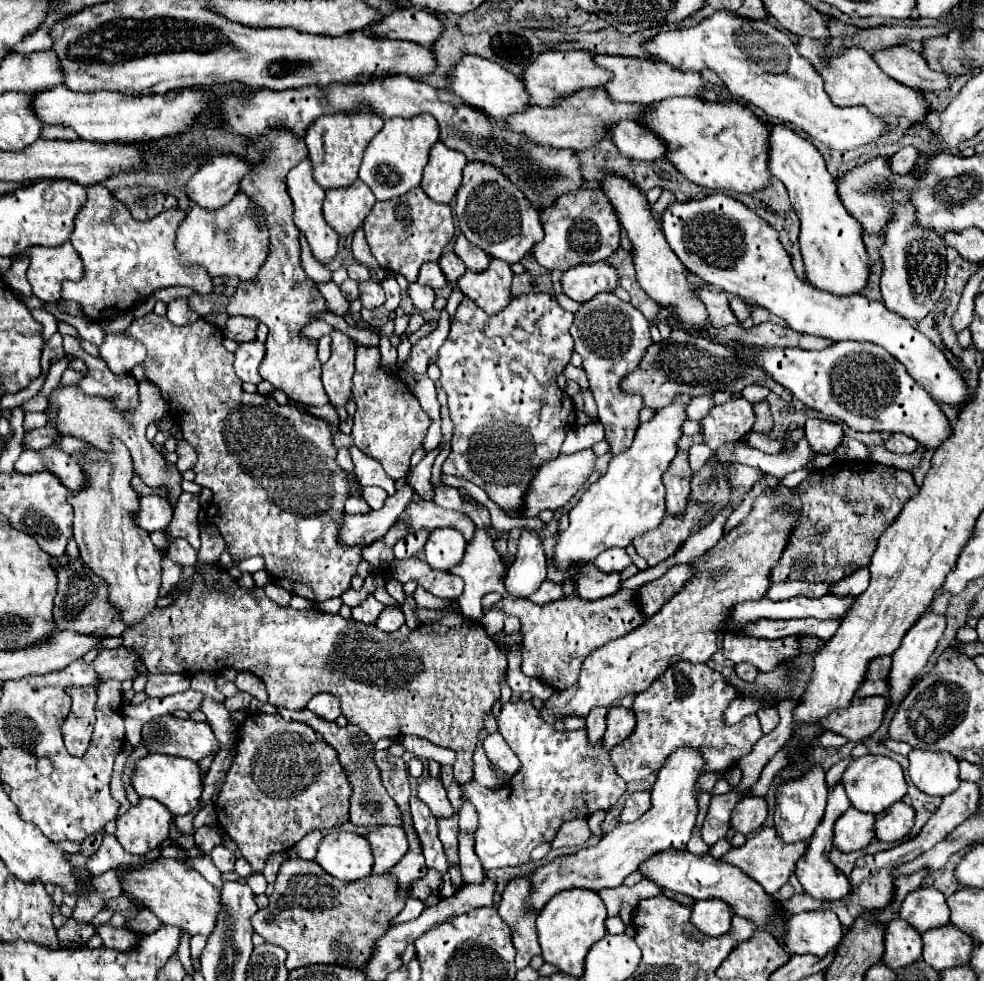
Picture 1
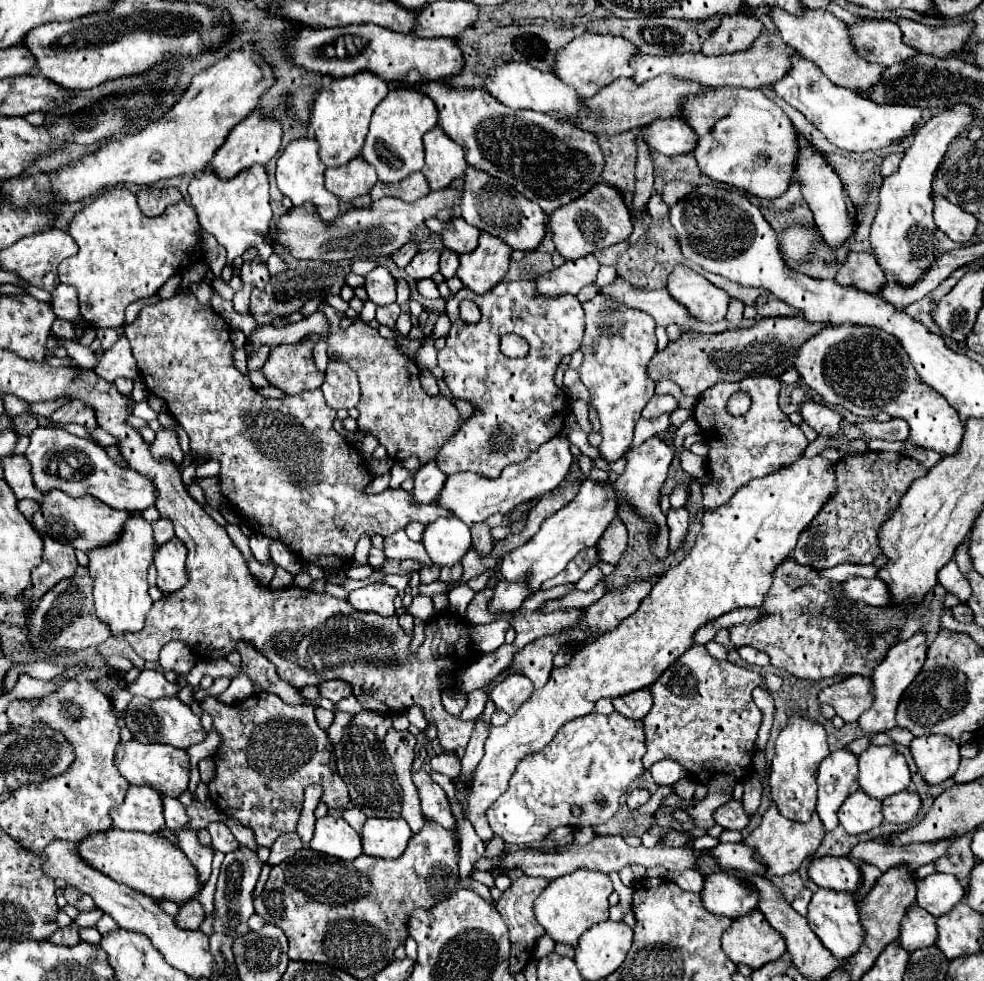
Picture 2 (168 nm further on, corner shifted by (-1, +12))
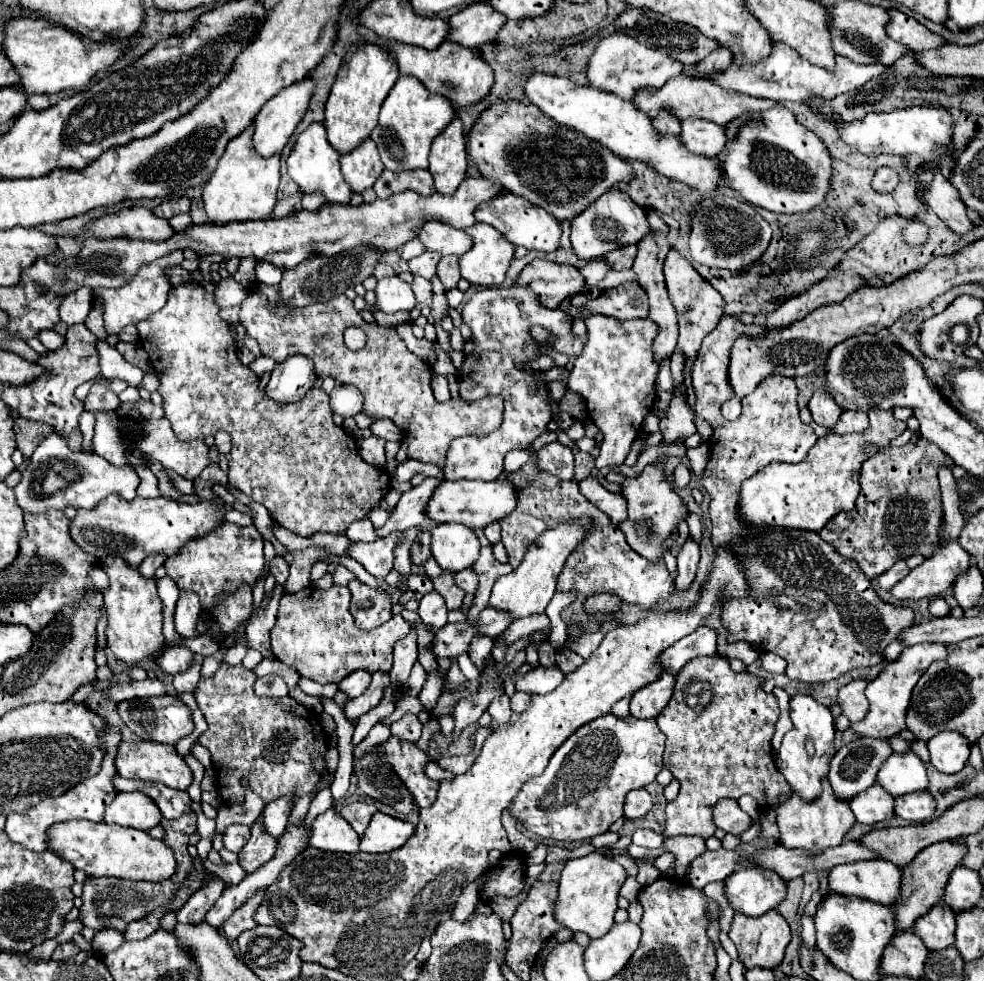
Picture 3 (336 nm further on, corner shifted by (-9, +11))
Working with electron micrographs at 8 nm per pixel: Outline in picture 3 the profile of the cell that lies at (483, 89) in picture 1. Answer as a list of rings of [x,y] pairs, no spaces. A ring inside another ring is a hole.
[[[534,74],[526,84],[526,100],[538,106],[546,116],[554,118],[558,124],[576,128],[578,132],[582,132],[590,140],[600,142],[624,160],[642,162],[654,168],[658,174],[682,182],[702,194],[710,194],[718,186],[722,186],[720,162],[716,158],[692,154],[690,150],[686,150],[678,136],[658,134],[652,126],[652,120],[642,110],[638,110],[632,102],[626,102],[610,92],[590,86],[576,86],[568,78],[560,76]]]

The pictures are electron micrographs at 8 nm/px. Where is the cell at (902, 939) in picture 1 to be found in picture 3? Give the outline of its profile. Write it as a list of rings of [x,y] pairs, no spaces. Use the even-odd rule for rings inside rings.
[[[944,902],[932,906],[932,910],[918,918],[918,922],[914,924],[914,934],[922,938],[928,950],[944,950],[952,946],[954,930],[956,930],[954,912]]]

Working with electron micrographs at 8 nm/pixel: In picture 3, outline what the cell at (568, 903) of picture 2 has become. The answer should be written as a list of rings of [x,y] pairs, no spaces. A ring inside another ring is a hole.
[[[592,852],[582,858],[570,858],[566,868],[562,870],[558,886],[556,920],[574,932],[586,932],[590,938],[600,938],[614,924],[614,912],[618,908],[616,898],[624,880],[626,870],[602,852]]]

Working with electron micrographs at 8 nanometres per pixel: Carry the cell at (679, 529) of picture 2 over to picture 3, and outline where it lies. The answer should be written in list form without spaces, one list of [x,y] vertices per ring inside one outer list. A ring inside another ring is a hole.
[[[690,538],[686,540],[686,544],[680,550],[678,556],[678,576],[676,576],[676,592],[688,592],[688,588],[694,582],[696,570],[698,570],[698,558],[700,558],[700,550],[698,544],[694,544]]]

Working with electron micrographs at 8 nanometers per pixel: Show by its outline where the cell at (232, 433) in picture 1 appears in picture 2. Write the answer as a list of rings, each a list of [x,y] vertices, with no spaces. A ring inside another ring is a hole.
[[[176,295],[176,297],[168,299],[168,301],[156,301],[156,303],[144,305],[142,311],[138,313],[136,321],[130,323],[130,325],[126,325],[126,331],[124,331],[124,333],[126,333],[126,337],[128,337],[130,345],[132,345],[132,355],[134,355],[134,359],[138,361],[138,367],[140,367],[140,371],[142,371],[142,377],[144,377],[144,383],[146,383],[148,391],[154,393],[154,395],[158,395],[158,397],[162,397],[162,399],[166,401],[166,407],[168,407],[168,411],[172,413],[172,417],[174,417],[174,419],[182,425],[182,429],[188,433],[192,457],[194,457],[196,461],[200,461],[200,465],[206,463],[206,461],[212,461],[212,459],[220,463],[220,475],[218,475],[218,479],[220,479],[222,495],[226,497],[226,501],[230,503],[230,507],[234,509],[234,513],[236,513],[236,515],[240,513],[240,517],[242,517],[242,513],[244,513],[246,523],[248,523],[252,529],[256,529],[260,535],[264,535],[264,537],[268,537],[268,539],[278,539],[278,541],[282,541],[304,565],[306,565],[306,563],[308,563],[308,565],[314,563],[314,565],[318,565],[318,567],[322,567],[322,569],[342,567],[342,565],[346,565],[346,563],[352,561],[352,551],[354,551],[354,547],[356,547],[356,543],[358,543],[358,539],[360,539],[362,535],[368,535],[368,537],[372,537],[372,535],[388,537],[390,533],[396,533],[398,529],[404,529],[404,527],[406,527],[408,523],[412,523],[412,521],[418,521],[418,523],[422,523],[422,525],[428,525],[430,521],[434,521],[434,519],[438,519],[438,517],[446,517],[446,515],[450,517],[450,515],[452,515],[448,509],[438,509],[438,505],[434,505],[434,503],[430,503],[430,505],[414,505],[414,497],[410,497],[410,493],[404,491],[404,489],[386,489],[384,493],[378,493],[378,495],[366,495],[366,493],[364,493],[364,487],[370,483],[370,473],[366,471],[364,463],[360,461],[362,457],[360,457],[358,449],[352,447],[346,439],[342,439],[342,437],[334,431],[332,421],[336,419],[336,411],[326,405],[326,401],[324,401],[324,397],[322,397],[322,391],[320,391],[320,389],[304,391],[304,393],[300,393],[300,395],[286,397],[286,399],[266,399],[266,397],[262,397],[262,395],[254,389],[254,385],[250,383],[248,375],[242,375],[242,373],[236,369],[236,365],[234,365],[234,357],[232,357],[234,345],[232,345],[232,341],[230,341],[230,325],[228,325],[208,303],[206,303],[206,305],[204,305],[204,303],[198,303],[194,295],[190,295],[190,297]]]

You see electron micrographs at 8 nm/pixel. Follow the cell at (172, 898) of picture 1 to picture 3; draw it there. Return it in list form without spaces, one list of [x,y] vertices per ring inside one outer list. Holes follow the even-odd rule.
[[[70,820],[50,828],[48,834],[50,852],[68,860],[76,870],[84,870],[88,876],[116,876],[128,880],[160,882],[176,872],[176,858],[162,840],[150,838],[144,830],[122,828],[106,822]]]

